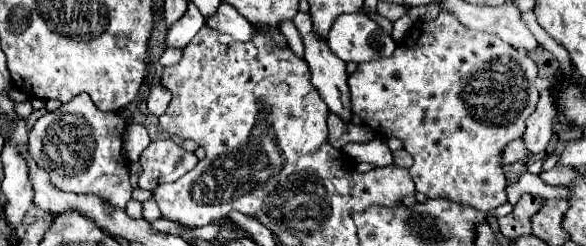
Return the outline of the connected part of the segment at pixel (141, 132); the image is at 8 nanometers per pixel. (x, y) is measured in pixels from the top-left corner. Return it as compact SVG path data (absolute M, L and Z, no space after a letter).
M129 123L127 133L125 133L125 141L123 141L123 155L131 163L135 163L147 145L149 145L147 129L139 123Z

